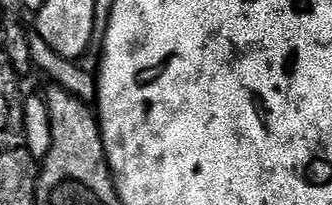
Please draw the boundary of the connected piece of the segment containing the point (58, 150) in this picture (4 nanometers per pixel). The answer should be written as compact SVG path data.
M54 89L45 95L48 115L51 118L53 144L41 167L41 175L51 177L83 177L91 187L99 181L107 181L113 174L109 162L107 146L103 143L103 129L99 126L96 112L90 102L83 102L75 95L62 89Z

